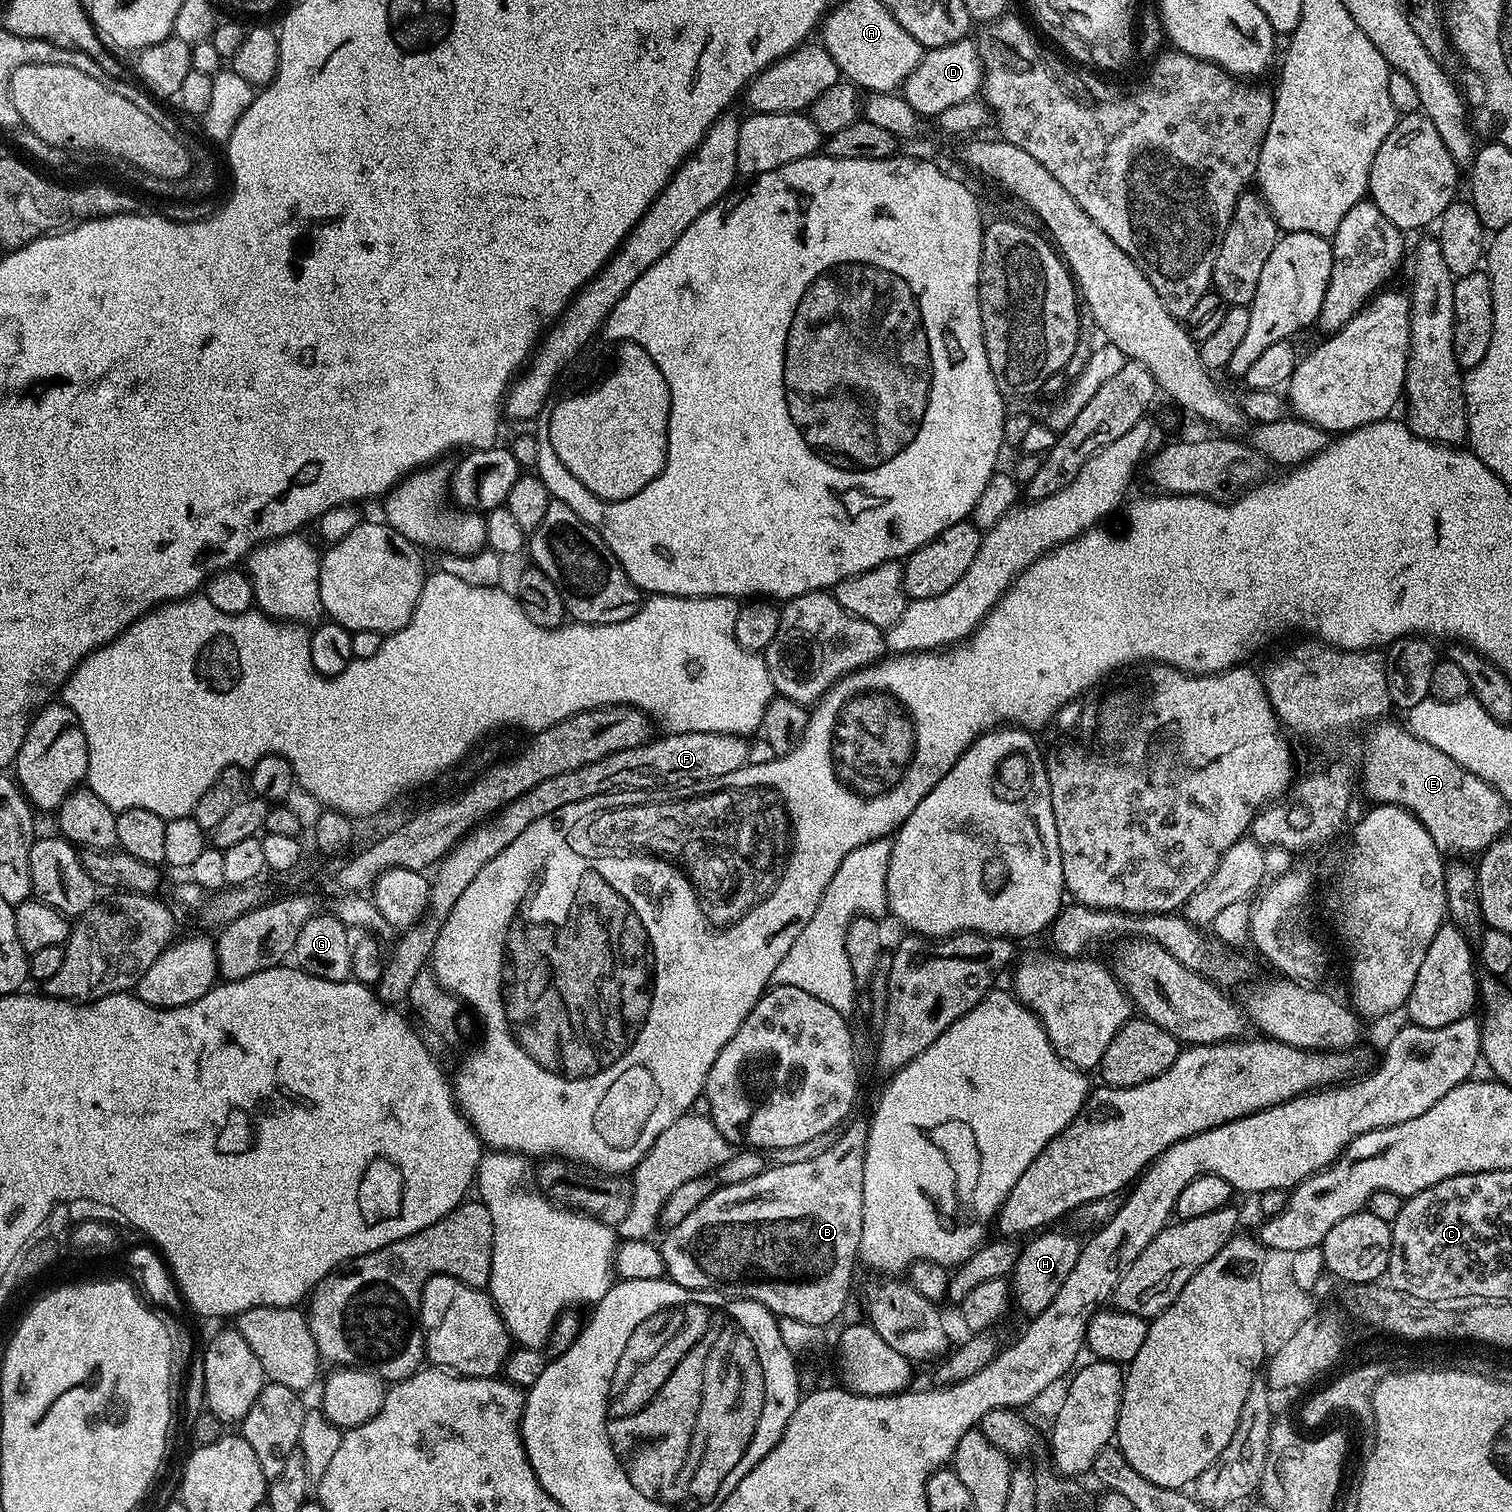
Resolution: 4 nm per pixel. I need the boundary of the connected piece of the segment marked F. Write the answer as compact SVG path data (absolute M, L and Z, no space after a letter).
M673 732L662 735L664 736L658 736L642 746L618 750L606 758L598 758L598 762L590 762L590 766L580 766L578 770L568 770L566 774L546 778L527 794L501 808L487 822L473 828L431 873L427 913L419 924L399 933L392 958L387 959L381 978L374 985L376 995L389 1006L407 1001L415 976L429 963L440 927L446 922L454 902L462 898L462 890L466 890L466 886L470 886L470 882L478 878L478 870L482 870L486 862L498 858L498 854L502 854L502 850L506 850L506 846L510 846L510 842L514 842L514 838L518 838L518 834L522 834L522 830L526 830L530 822L549 816L554 810L562 810L562 806L570 806L574 802L605 796L611 792L680 790L689 784L734 774L734 770L744 767L750 760L749 741L742 736L721 732Z

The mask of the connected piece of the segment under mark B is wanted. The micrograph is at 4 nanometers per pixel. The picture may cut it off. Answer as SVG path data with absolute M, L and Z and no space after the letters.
M853 1119L839 1133L841 1136L829 1148L822 1149L813 1160L796 1160L793 1164L780 1164L777 1168L768 1166L765 1167L762 1174L758 1174L746 1182L717 1187L693 1212L686 1214L686 1218L682 1218L682 1222L669 1227L667 1229L668 1237L661 1244L658 1244L658 1251L664 1260L664 1271L667 1279L673 1280L678 1286L686 1286L694 1290L702 1290L703 1288L730 1290L733 1297L758 1302L762 1306L766 1306L778 1318L785 1316L817 1326L825 1326L824 1324L830 1323L831 1320L838 1319L840 1311L844 1308L844 1303L848 1300L848 1295L852 1292L852 1271L855 1270L856 1260L858 1264L858 1257L861 1255L862 1206L864 1205L862 1202L862 1182L864 1181L869 1125L865 1121L863 1124L862 1121L855 1120Z

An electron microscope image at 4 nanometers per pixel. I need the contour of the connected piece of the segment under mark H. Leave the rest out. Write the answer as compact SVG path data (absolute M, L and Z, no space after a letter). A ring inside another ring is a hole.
M1044 1230L1033 1235L1032 1240L1020 1249L1020 1257L1016 1259L1016 1264L1010 1273L1010 1296L1016 1304L1025 1312L1025 1317L1035 1318L1054 1302L1054 1294L1066 1282L1070 1270L1074 1270L1074 1262L1078 1262L1082 1244L1075 1240L1068 1232L1052 1232L1056 1230Z

